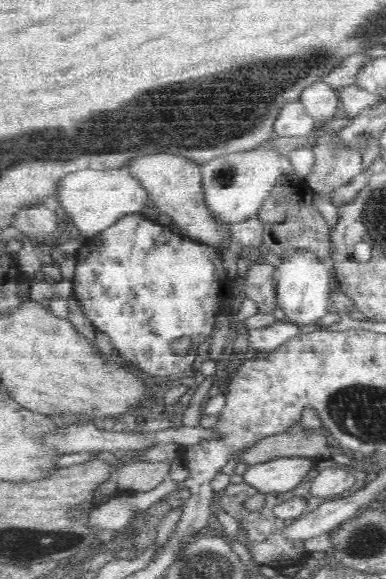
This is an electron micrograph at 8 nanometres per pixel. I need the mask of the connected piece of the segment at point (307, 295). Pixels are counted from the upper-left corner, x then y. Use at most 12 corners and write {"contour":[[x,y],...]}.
{"contour":[[310,246],[281,258],[277,304],[294,323],[328,315],[340,275]]}

